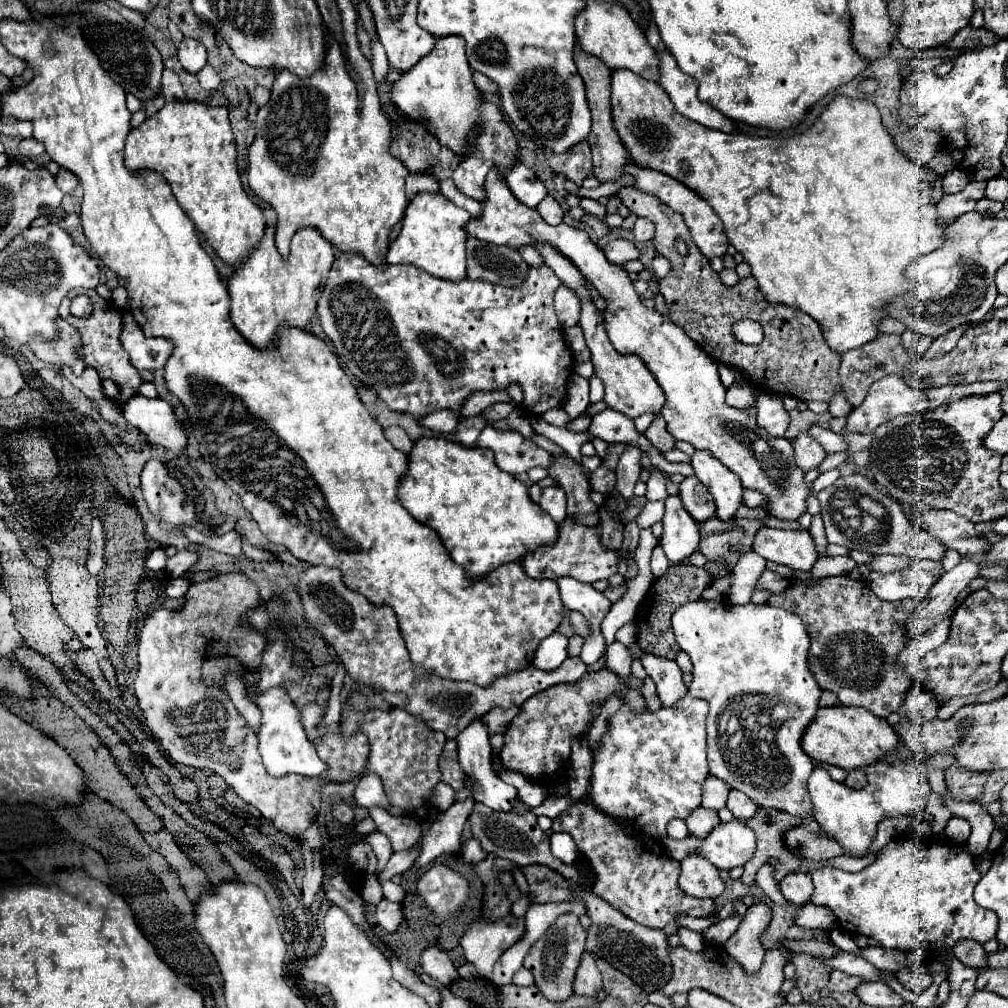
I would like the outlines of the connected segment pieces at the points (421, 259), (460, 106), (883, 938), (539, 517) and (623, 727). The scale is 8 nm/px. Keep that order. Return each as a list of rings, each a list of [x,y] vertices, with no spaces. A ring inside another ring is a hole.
[[[419,193],[409,203],[405,217],[403,217],[403,229],[399,237],[391,243],[387,253],[389,265],[415,265],[433,277],[445,279],[445,281],[463,281],[467,277],[465,269],[465,225],[469,223],[471,215],[465,209],[455,207],[449,203],[441,193]]]
[[[461,37],[435,41],[433,51],[393,83],[391,101],[399,113],[411,121],[421,121],[441,145],[453,149],[455,155],[461,155],[461,163],[453,171],[453,181],[461,193],[475,201],[485,201],[485,177],[491,169],[497,169],[497,173],[505,177],[519,161],[519,145],[513,131],[497,105],[485,101],[473,83],[473,71],[467,63],[465,41],[461,41]],[[475,129],[477,137],[469,141],[469,135]]]
[[[893,837],[885,847],[875,855],[877,859],[861,869],[859,873],[841,871],[833,865],[823,865],[815,869],[813,883],[815,893],[811,903],[825,905],[837,917],[837,923],[843,931],[855,931],[865,937],[873,937],[885,949],[897,951],[925,951],[933,955],[937,949],[951,949],[961,939],[971,939],[977,943],[987,943],[995,939],[997,933],[997,915],[993,911],[981,909],[973,901],[973,889],[981,879],[981,873],[975,867],[975,857],[965,845],[947,845],[947,843],[917,843],[903,837]]]
[[[447,439],[415,441],[413,451],[409,453],[409,469],[405,477],[401,477],[399,501],[417,521],[439,535],[449,557],[473,577],[489,575],[503,563],[519,563],[527,553],[533,553],[543,545],[553,545],[559,537],[559,525],[553,523],[551,517],[543,517],[543,509],[529,497],[529,487],[497,469],[489,449],[467,449],[461,443],[451,443]]]
[[[685,695],[675,707],[661,707],[657,711],[635,713],[629,707],[621,707],[613,717],[607,719],[607,733],[599,741],[599,749],[593,753],[591,767],[591,789],[589,799],[603,813],[623,819],[637,821],[643,831],[653,839],[667,837],[667,823],[671,819],[687,819],[691,811],[701,807],[701,787],[709,777],[705,759],[705,717],[709,703]]]

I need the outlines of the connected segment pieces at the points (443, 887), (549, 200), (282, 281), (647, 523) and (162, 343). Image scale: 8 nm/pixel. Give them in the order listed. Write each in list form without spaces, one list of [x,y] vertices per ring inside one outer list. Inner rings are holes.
[[[433,865],[427,873],[423,873],[417,881],[417,895],[421,895],[425,899],[425,905],[429,909],[433,909],[439,917],[447,917],[451,913],[455,913],[465,901],[467,901],[467,881],[453,869],[449,869],[447,865]]]
[[[547,195],[547,197],[537,205],[537,211],[539,211],[539,215],[541,215],[549,225],[557,225],[557,223],[561,223],[561,219],[563,219],[563,209],[559,207],[559,203],[557,203],[551,195]]]
[[[267,227],[261,245],[253,249],[251,257],[239,269],[233,271],[233,277],[227,283],[231,297],[231,321],[255,349],[267,349],[269,345],[275,347],[279,343],[277,329],[281,325],[299,329],[309,325],[335,261],[335,249],[321,239],[315,229],[301,229],[301,233],[295,233],[289,261],[283,261],[277,253],[273,231],[275,227]]]
[[[648,501],[636,519],[639,528],[647,528],[662,520],[665,512],[663,501]]]
[[[125,315],[125,329],[121,333],[121,343],[125,345],[125,351],[129,353],[133,367],[139,371],[163,369],[173,353],[173,343],[169,339],[145,337],[145,333],[131,315]]]

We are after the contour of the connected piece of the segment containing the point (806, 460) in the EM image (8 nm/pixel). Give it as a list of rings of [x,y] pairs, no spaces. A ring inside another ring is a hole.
[[[799,433],[793,447],[795,447],[795,463],[805,471],[819,467],[827,455],[821,443],[813,439],[809,433]]]

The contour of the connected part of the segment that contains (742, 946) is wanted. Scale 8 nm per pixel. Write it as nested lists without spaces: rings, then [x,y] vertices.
[[[765,903],[751,905],[747,915],[743,917],[739,929],[733,937],[729,937],[721,947],[727,955],[731,955],[745,973],[757,973],[763,965],[765,949],[761,947],[761,935],[771,921],[771,909]]]

